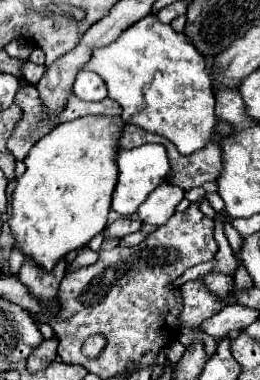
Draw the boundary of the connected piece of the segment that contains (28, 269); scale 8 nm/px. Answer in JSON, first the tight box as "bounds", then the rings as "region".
{"bounds":[17,257,65,307],"region":[[[25,257],[23,267],[17,275],[17,279],[29,287],[29,291],[41,299],[45,303],[45,307],[55,307],[55,299],[57,299],[57,289],[61,279],[65,277],[65,257],[63,261],[59,261],[51,271],[43,271],[39,265],[33,265],[33,261],[29,261],[29,257]]]}

